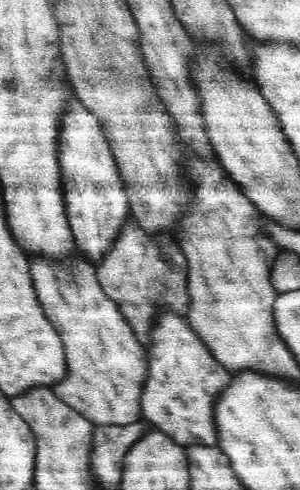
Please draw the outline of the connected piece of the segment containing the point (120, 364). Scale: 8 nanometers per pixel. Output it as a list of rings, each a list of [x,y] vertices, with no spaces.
[[[76,249],[69,265],[47,258],[31,258],[28,262],[37,299],[67,351],[67,379],[50,389],[95,426],[137,422],[142,413],[139,397],[150,369],[148,355],[119,307],[111,299],[97,303],[99,297],[108,298],[100,287],[96,265],[79,257]]]

